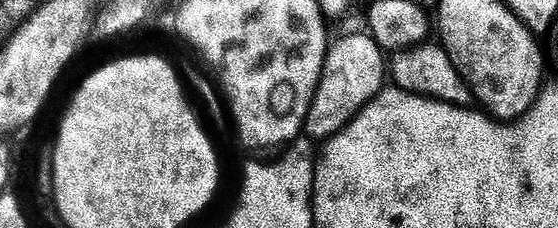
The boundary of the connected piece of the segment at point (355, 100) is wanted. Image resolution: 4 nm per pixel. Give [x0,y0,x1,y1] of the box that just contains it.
[304,32,386,142]

